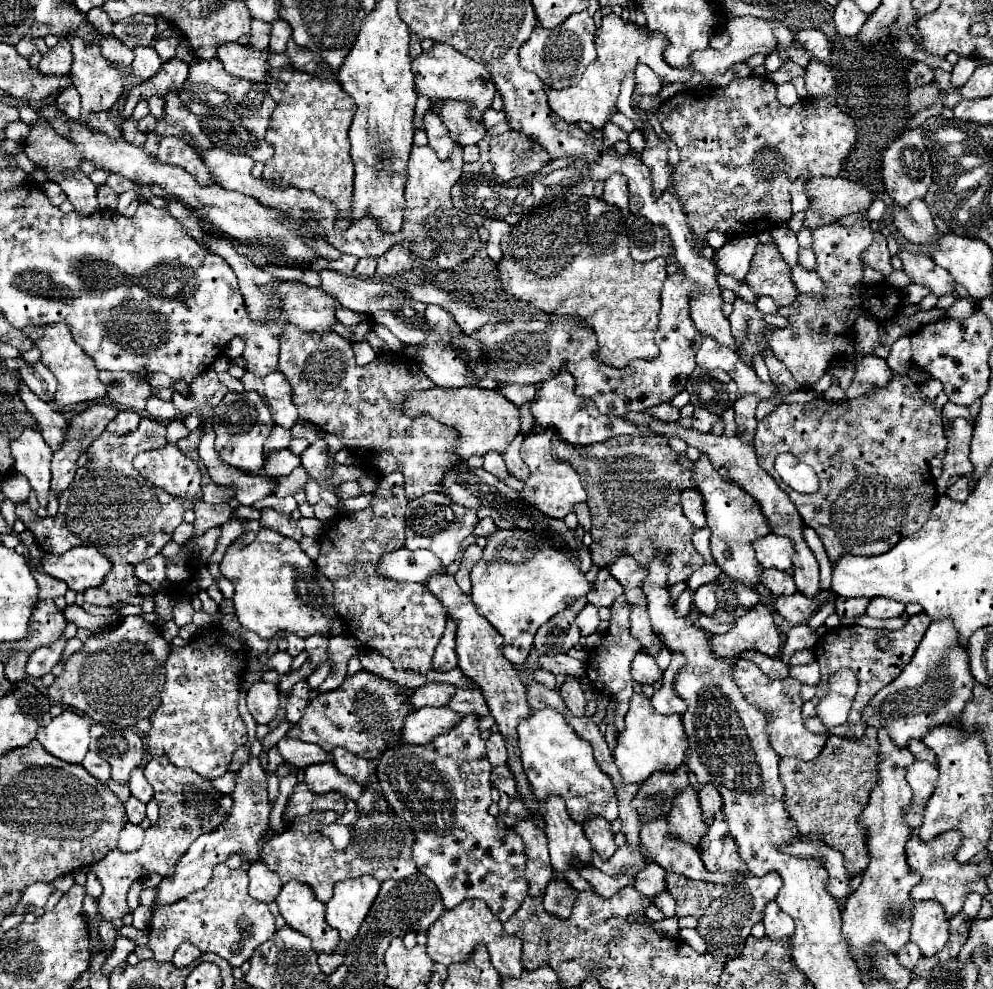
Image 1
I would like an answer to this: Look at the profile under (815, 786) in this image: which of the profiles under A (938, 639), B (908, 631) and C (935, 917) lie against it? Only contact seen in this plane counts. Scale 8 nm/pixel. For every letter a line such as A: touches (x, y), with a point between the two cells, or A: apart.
A: touches (872, 726)
B: touches (849, 738)
C: apart

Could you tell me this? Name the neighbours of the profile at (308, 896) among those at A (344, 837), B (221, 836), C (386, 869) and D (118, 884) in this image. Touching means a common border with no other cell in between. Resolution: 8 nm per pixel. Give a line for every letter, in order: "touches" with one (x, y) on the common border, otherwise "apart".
A: apart
B: apart
C: touches (309, 887)
D: apart

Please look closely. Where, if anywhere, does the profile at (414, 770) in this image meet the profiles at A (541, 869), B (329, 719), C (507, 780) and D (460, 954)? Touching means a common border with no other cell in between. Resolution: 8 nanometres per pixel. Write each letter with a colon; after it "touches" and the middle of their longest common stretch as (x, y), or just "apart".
A: touches (525, 858)
B: touches (387, 750)
C: touches (490, 777)
D: touches (484, 902)

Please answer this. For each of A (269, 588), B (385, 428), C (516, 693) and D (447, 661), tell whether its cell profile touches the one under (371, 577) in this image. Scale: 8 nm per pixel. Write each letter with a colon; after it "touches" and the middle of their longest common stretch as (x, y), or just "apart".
A: touches (333, 592)
B: touches (403, 481)
C: touches (437, 599)
D: touches (439, 640)

